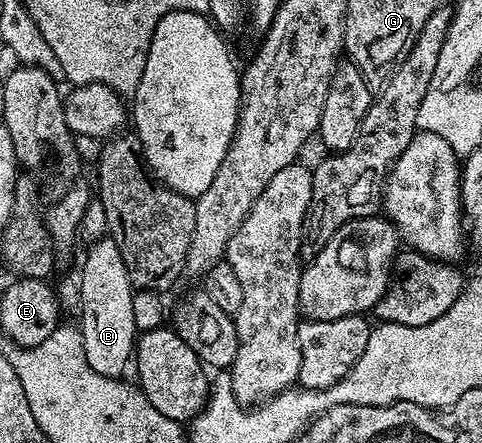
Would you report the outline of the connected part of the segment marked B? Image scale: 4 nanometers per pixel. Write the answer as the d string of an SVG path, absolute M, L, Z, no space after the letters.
M109 236L102 237L89 247L82 262L82 283L78 294L82 297L82 343L84 356L95 372L105 378L121 379L126 364L131 363L136 352L136 335L139 333L132 316L132 300L136 290L130 281L130 273L120 256L120 248Z

